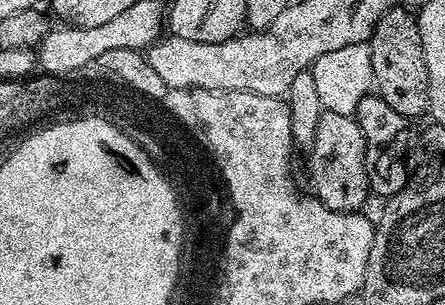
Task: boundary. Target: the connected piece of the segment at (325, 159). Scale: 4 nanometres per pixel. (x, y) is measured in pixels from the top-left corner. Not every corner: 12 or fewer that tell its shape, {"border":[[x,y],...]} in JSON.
{"border":[[322,111],[307,151],[317,200],[340,213],[371,190],[356,116]]}

